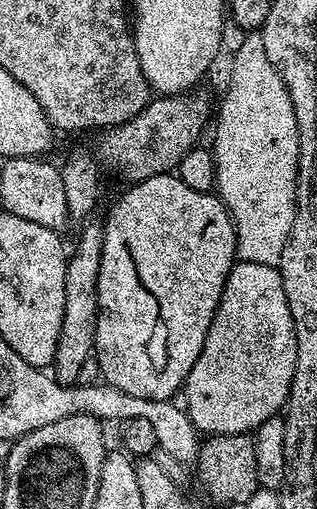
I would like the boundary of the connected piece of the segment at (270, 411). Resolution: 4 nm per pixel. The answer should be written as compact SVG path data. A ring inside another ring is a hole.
M234 262L203 349L183 384L183 406L198 432L206 436L243 435L278 414L291 389L296 344L280 270Z

